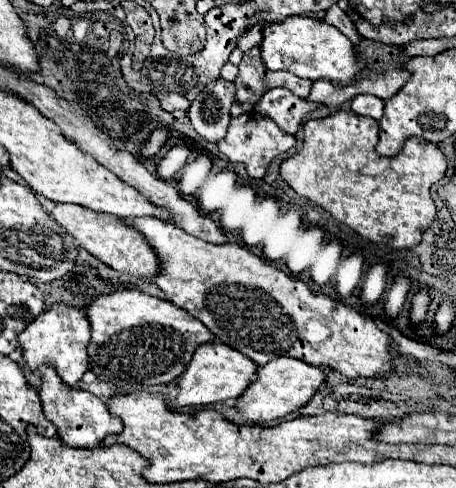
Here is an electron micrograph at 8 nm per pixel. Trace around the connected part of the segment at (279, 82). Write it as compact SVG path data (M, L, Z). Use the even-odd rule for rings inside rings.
M258 47L244 53L238 69L240 69L240 73L234 81L236 101L232 103L232 117L252 111L254 105L258 103L258 99L272 87L288 87L298 97L308 97L310 87L312 87L312 81L300 79L288 71L268 71L260 63Z

